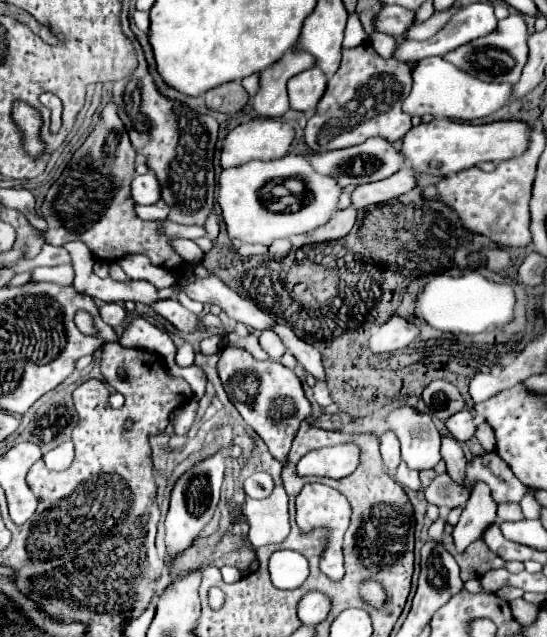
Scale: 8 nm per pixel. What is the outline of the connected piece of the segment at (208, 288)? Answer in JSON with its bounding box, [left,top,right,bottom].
[181,276,275,330]

